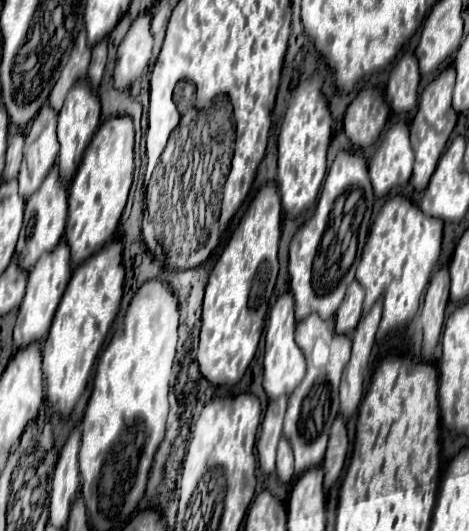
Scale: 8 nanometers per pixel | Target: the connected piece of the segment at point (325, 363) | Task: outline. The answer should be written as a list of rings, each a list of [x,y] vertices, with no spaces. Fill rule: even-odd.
[[[310,314],[308,318],[304,318],[304,322],[296,324],[296,344],[306,356],[306,376],[288,398],[284,436],[294,448],[294,468],[298,476],[304,470],[322,464],[328,430],[338,414],[338,384],[342,370],[350,358],[352,342],[348,334],[336,334],[334,318],[324,320],[318,314]]]

